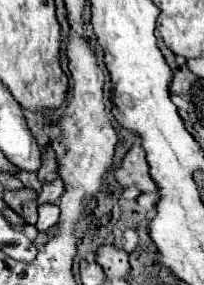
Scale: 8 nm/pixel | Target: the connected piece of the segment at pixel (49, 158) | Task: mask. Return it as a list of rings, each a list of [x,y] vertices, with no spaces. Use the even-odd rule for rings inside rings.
[[[49,142],[45,153],[42,155],[42,166],[37,171],[37,177],[46,177],[46,182],[52,182],[58,176],[58,163],[56,154]]]

